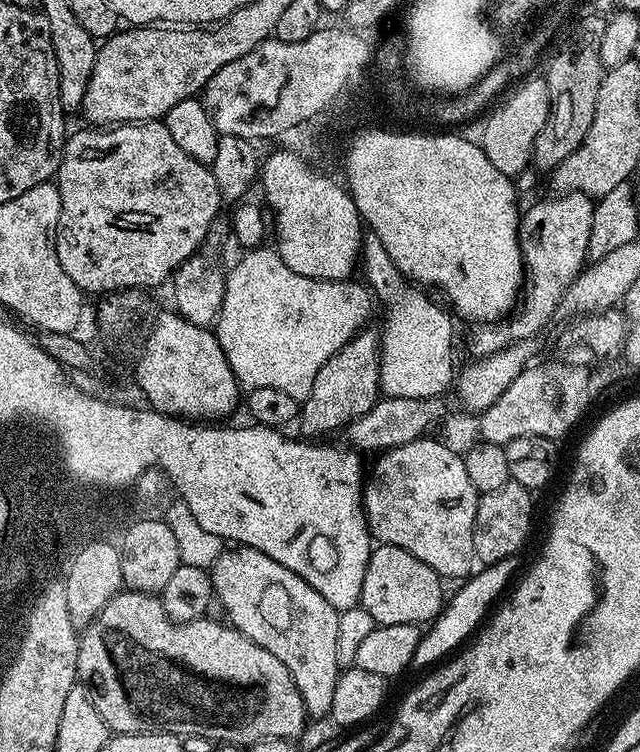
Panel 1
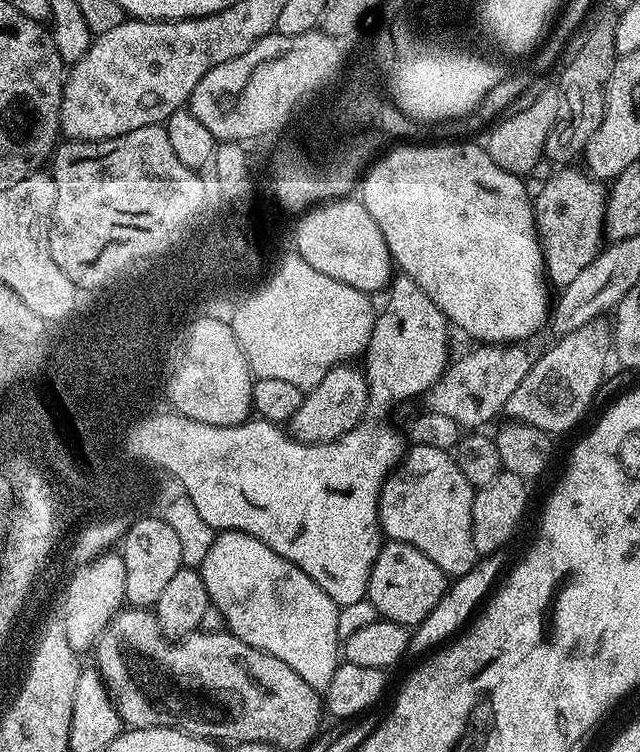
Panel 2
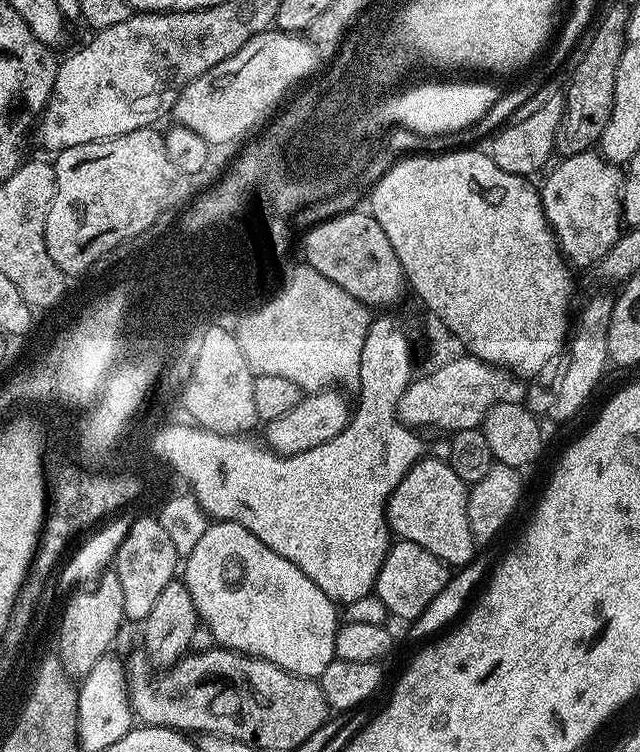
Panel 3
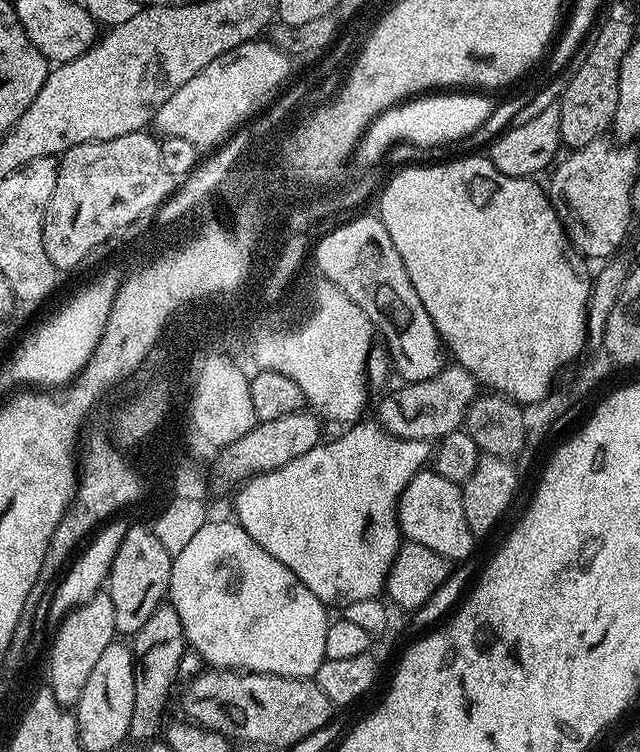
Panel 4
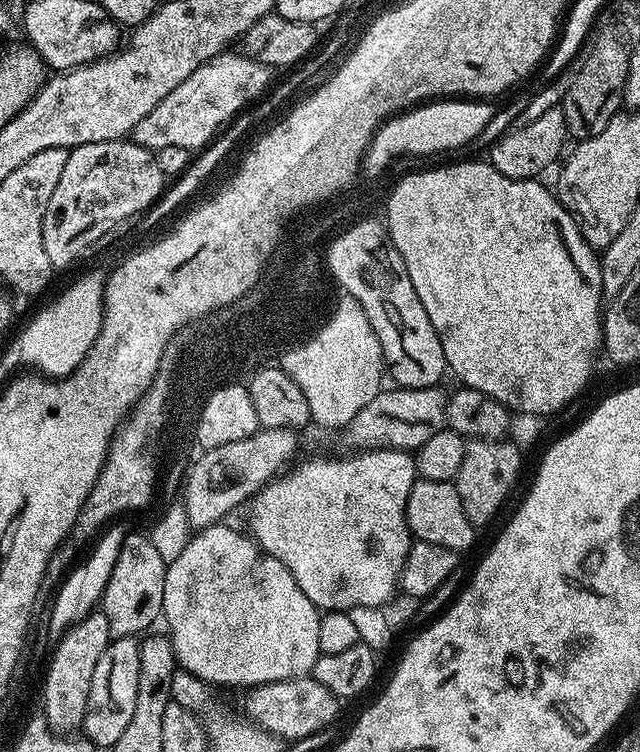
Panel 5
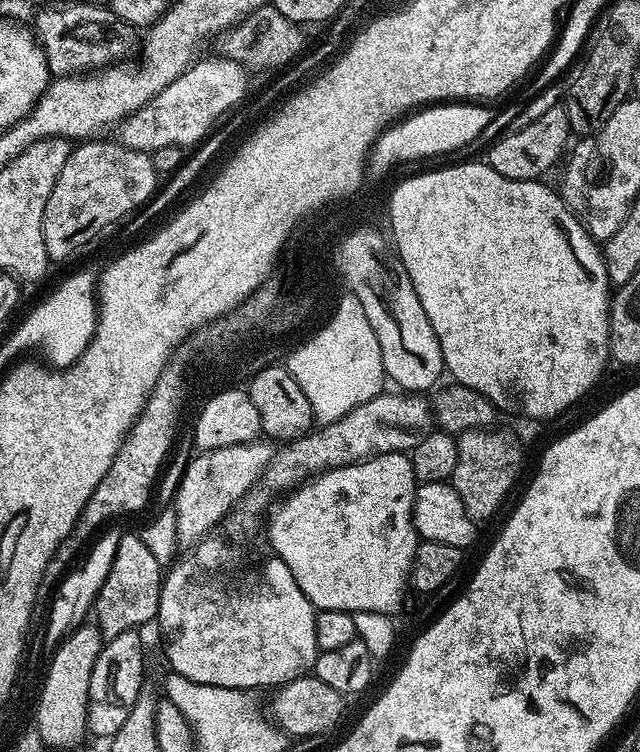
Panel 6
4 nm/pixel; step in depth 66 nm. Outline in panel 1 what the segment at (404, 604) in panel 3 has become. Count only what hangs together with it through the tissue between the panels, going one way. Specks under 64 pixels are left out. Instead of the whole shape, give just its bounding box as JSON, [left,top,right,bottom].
[359,543,446,626]

